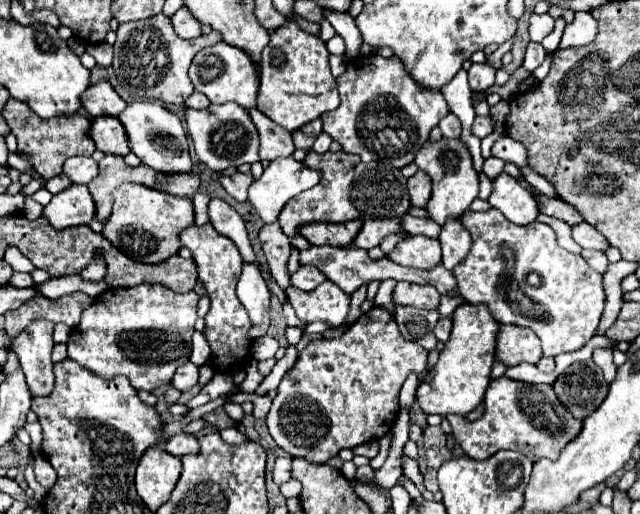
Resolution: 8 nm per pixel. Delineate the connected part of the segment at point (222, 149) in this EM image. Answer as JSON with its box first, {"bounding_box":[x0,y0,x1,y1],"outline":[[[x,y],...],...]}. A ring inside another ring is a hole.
{"bounding_box":[185,104,259,172],"outline":[[[211,104],[209,108],[195,110],[185,108],[185,122],[187,130],[193,138],[197,158],[211,168],[213,172],[227,170],[231,166],[253,164],[259,160],[257,156],[257,128],[249,120],[249,112],[237,104]]]}

